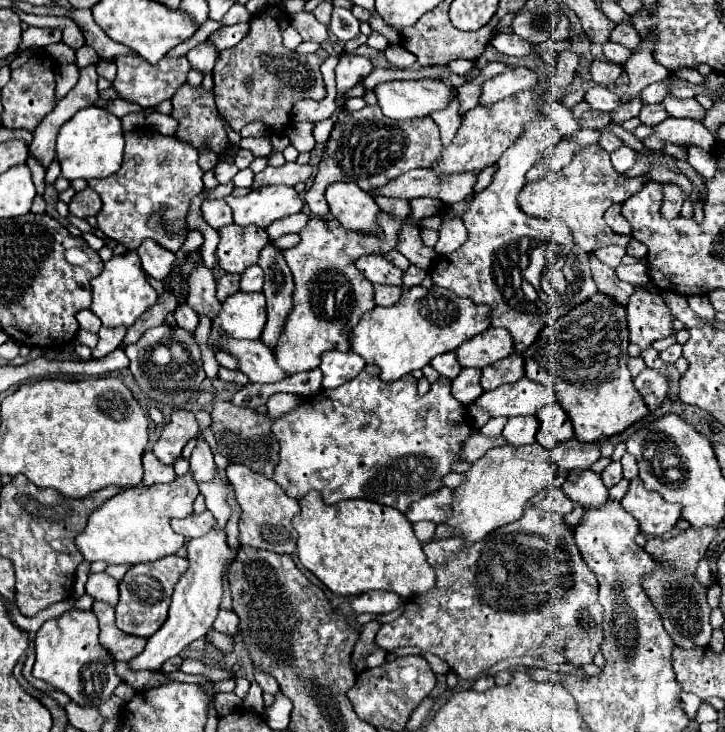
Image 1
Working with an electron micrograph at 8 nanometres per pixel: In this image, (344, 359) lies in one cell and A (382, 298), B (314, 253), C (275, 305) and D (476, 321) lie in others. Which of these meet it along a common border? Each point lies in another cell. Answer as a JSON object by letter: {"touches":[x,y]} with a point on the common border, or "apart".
{"A":"apart","B":{"touches":[328,351]},"C":"apart","D":{"touches":[359,355]}}

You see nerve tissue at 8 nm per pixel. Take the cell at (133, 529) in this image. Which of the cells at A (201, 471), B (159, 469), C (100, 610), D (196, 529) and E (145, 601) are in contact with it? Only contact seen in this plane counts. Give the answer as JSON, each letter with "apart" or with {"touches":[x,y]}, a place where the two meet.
{"A":{"touches":[193,477]},"B":{"touches":[160,483]},"C":"apart","D":{"touches":[173,528]},"E":{"touches":[155,560]}}

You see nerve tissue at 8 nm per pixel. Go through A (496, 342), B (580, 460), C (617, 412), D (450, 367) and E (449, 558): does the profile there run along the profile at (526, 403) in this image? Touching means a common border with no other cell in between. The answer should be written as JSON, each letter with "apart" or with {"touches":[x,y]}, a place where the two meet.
{"A":"apart","B":"apart","C":{"touches":[543,385]},"D":"apart","E":"apart"}

